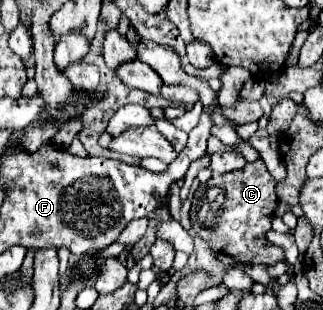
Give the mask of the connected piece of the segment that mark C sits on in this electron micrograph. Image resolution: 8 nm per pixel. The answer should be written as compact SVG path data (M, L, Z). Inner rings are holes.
M256 160L252 164L246 164L242 170L214 176L208 182L200 184L192 198L190 222L192 230L208 244L212 252L226 254L240 264L254 262L270 266L284 260L282 248L266 238L276 206L276 180L266 170L266 164L262 160ZM214 212L218 212L218 222L208 222Z

